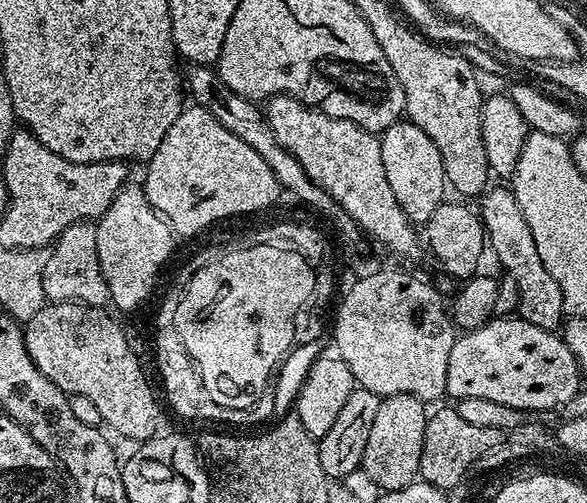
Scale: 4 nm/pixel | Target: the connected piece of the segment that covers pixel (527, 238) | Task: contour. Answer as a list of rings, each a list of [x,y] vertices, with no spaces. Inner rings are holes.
[[[488,189],[480,197],[479,213],[481,222],[485,226],[486,241],[490,251],[503,266],[503,271],[513,279],[519,290],[518,315],[544,330],[556,329],[564,319],[565,309],[562,304],[562,289],[551,277],[551,272],[543,265],[539,250],[535,245],[535,238],[527,225],[522,209],[519,208],[517,198],[510,189]]]

